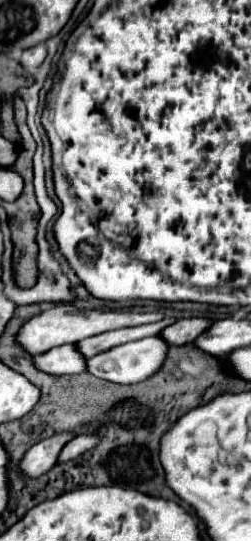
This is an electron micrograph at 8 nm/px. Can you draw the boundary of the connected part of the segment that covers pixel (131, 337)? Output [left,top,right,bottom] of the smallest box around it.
[78,318,174,360]

